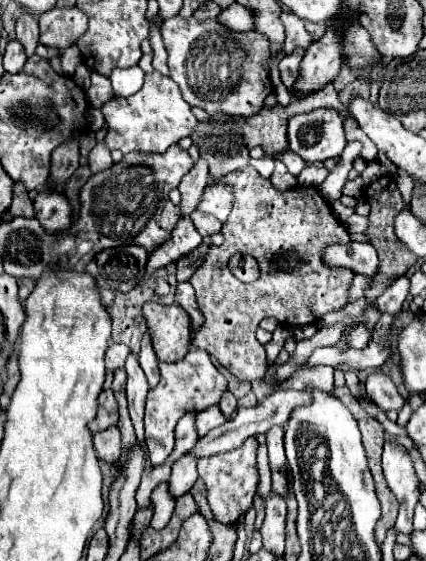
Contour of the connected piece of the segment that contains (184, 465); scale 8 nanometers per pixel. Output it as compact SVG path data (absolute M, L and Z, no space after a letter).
M185 454L181 460L173 464L173 472L169 478L169 492L173 498L187 494L197 480L197 460Z

